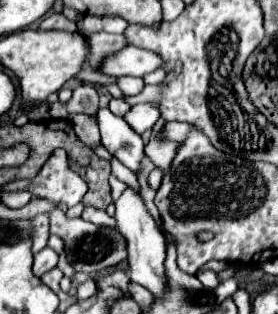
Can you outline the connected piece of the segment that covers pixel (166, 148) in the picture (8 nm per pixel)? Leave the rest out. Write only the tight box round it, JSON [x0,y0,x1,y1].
[146,118,180,172]

